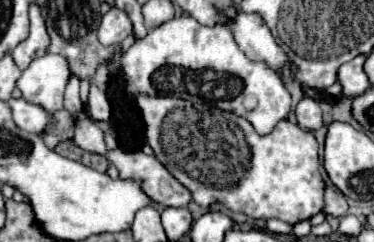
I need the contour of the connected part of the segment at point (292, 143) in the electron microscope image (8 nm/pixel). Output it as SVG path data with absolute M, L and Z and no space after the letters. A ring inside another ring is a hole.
M142 93L134 95L134 101L146 125L146 143L152 147L156 159L192 191L192 199L200 207L222 203L234 213L244 213L254 219L274 217L288 225L296 225L322 211L326 187L318 171L318 143L310 131L284 119L272 133L262 137L246 119L204 103L192 103L178 97L150 97Z

